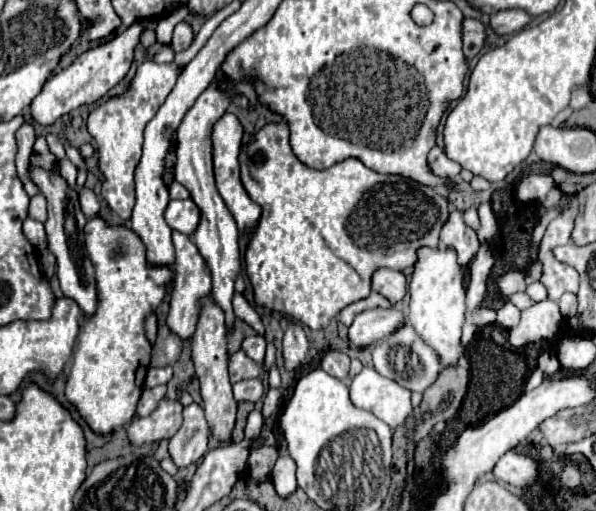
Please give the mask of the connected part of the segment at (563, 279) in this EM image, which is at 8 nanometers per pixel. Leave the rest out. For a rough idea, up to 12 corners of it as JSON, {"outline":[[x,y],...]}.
{"outline":[[572,224],[544,238],[537,260],[550,300],[578,292],[578,272],[558,262],[556,246],[572,242]]}

